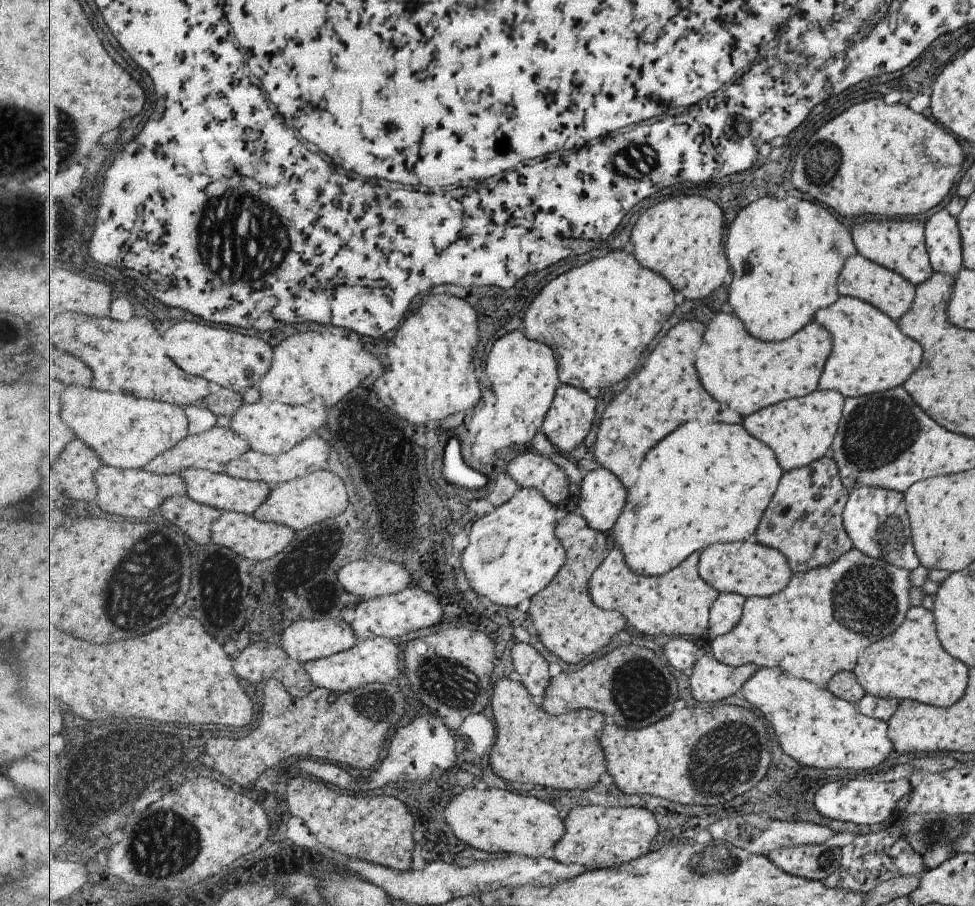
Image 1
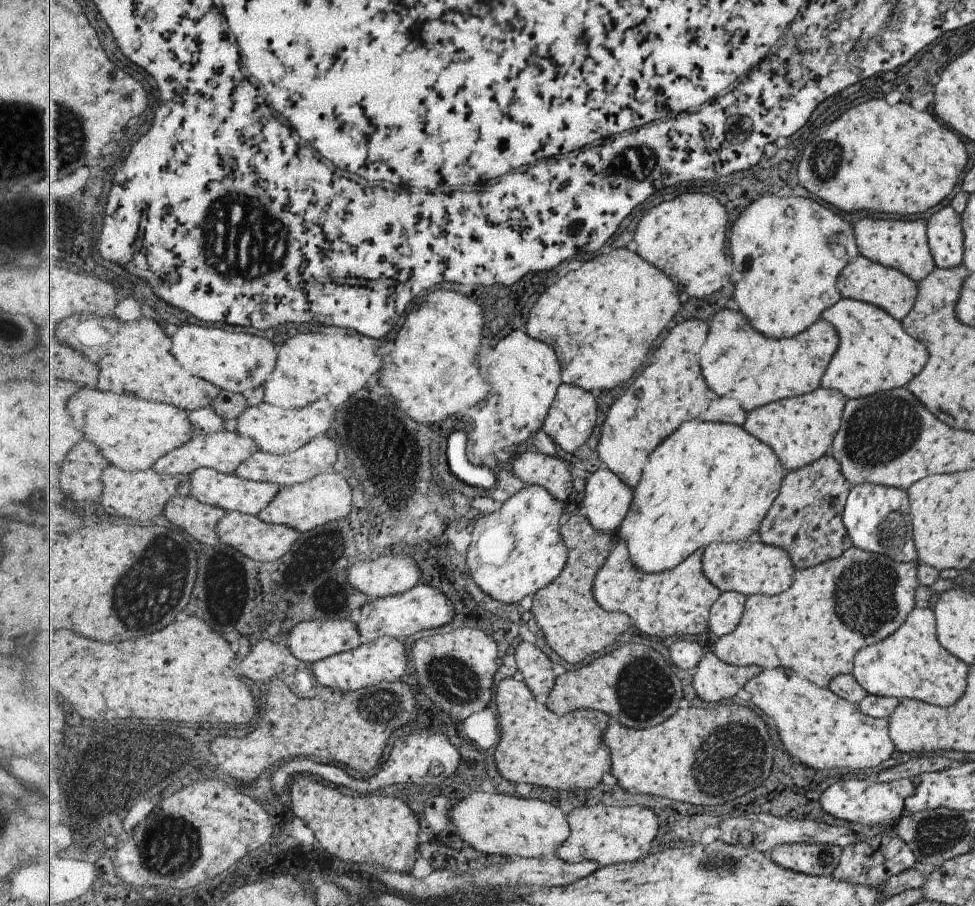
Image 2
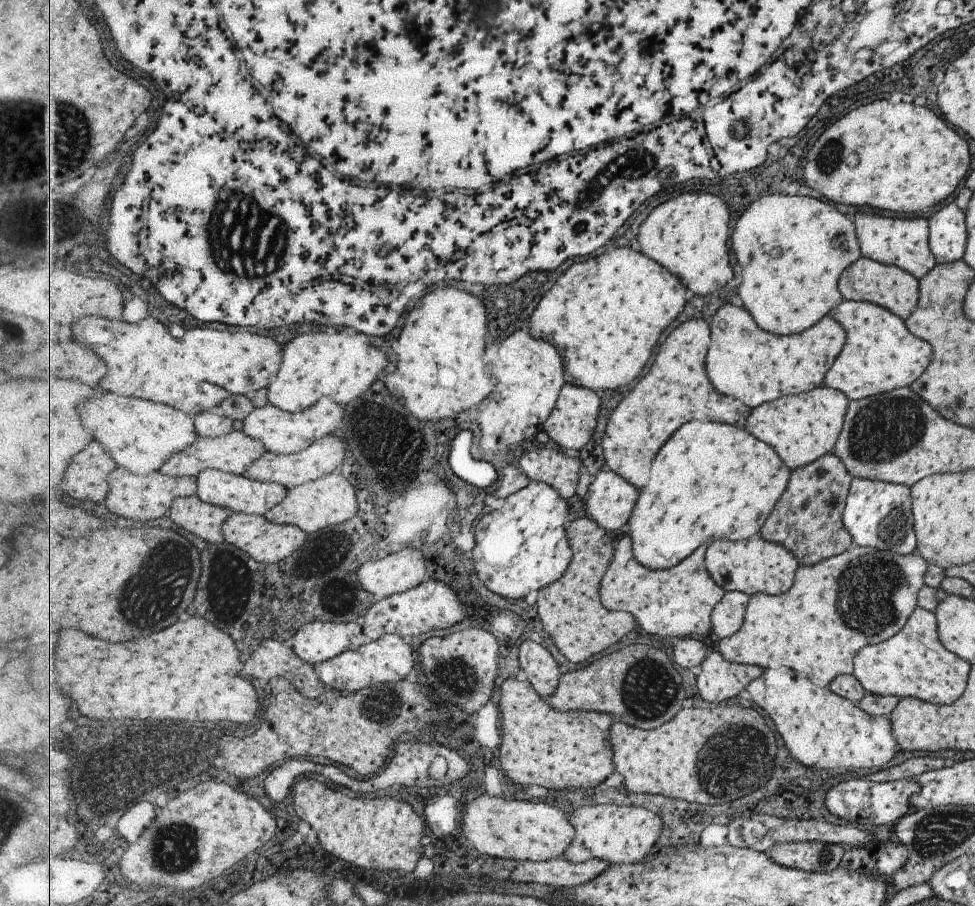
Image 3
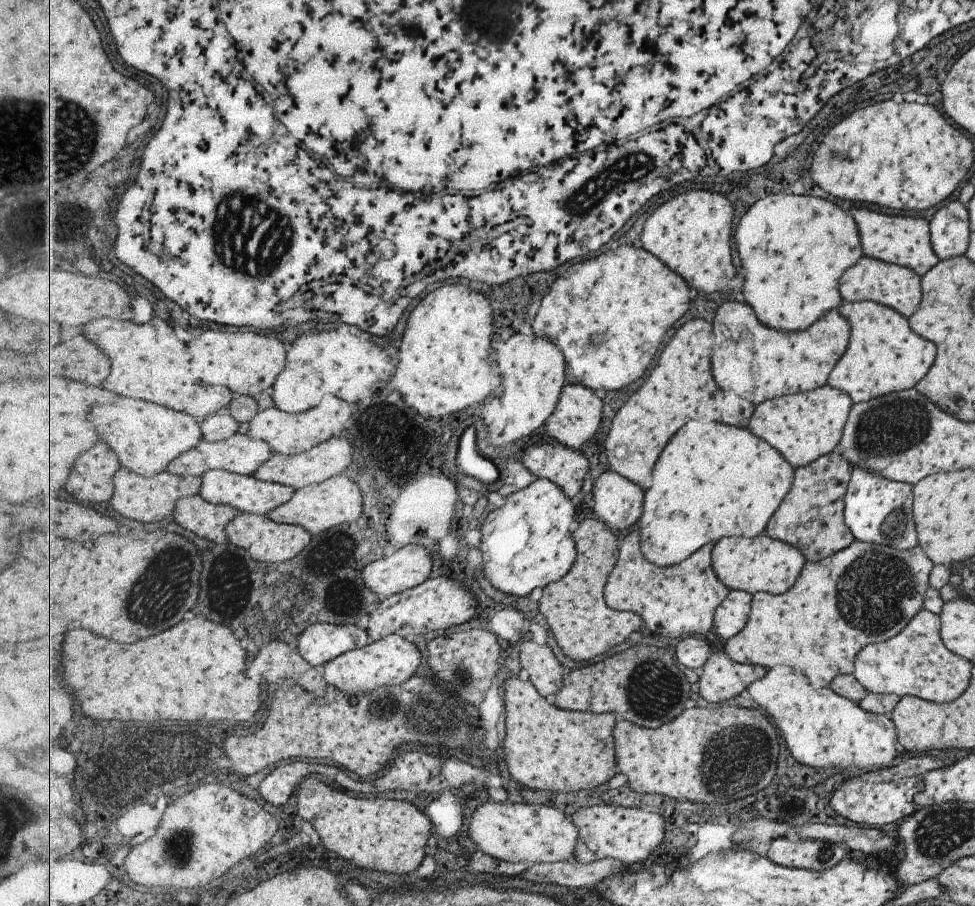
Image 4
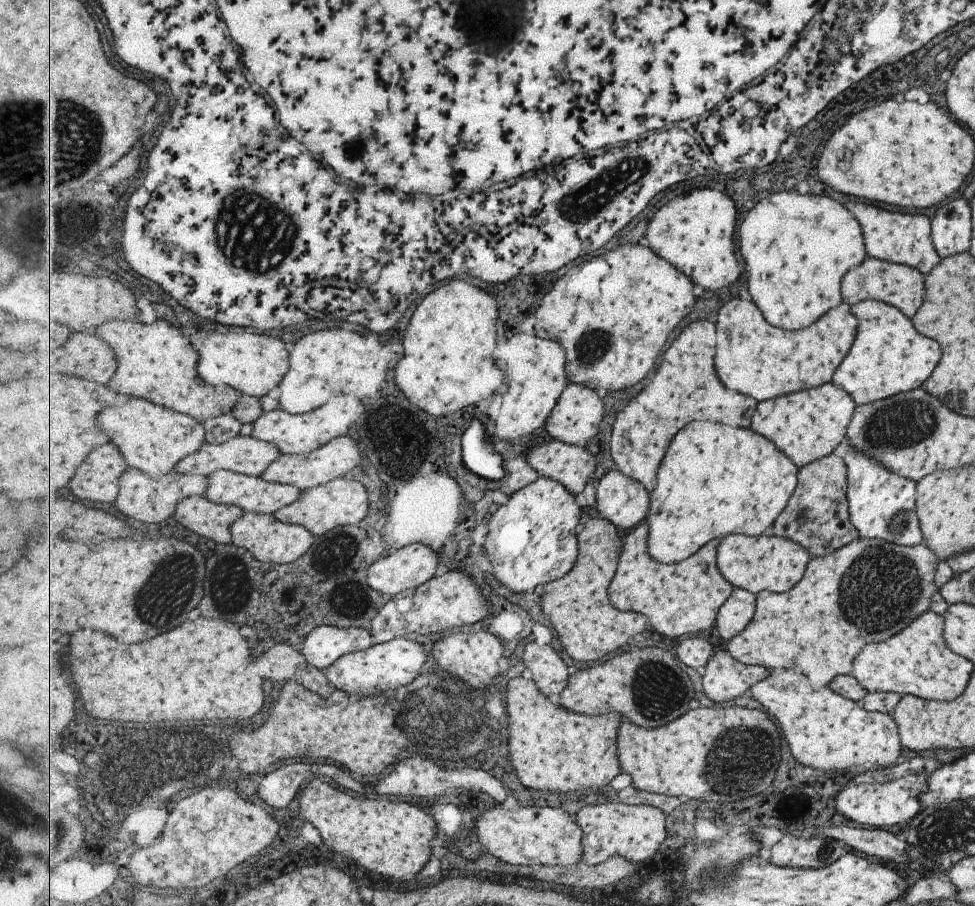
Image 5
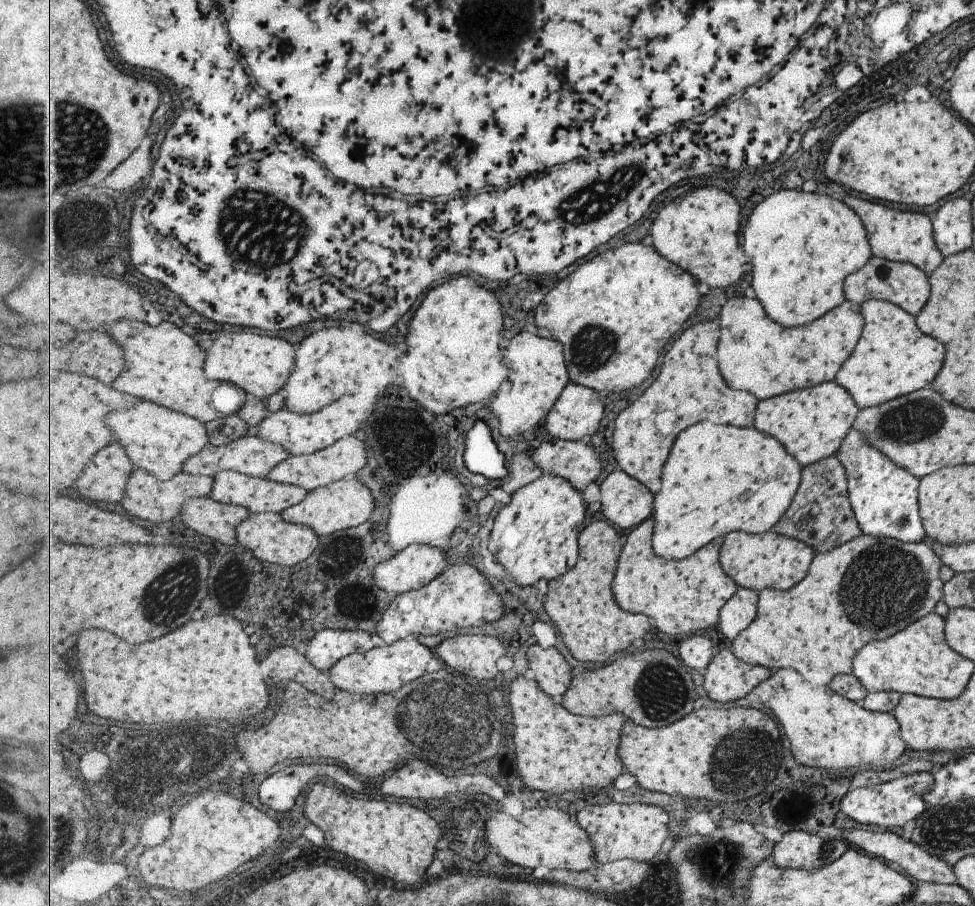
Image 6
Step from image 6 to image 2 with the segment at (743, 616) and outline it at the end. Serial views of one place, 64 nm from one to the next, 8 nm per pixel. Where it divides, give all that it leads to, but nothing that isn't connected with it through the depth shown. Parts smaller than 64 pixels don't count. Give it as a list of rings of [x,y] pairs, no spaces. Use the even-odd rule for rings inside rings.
[[[725,591],[711,609],[711,634],[718,638],[734,633],[742,624],[748,597],[737,591]]]

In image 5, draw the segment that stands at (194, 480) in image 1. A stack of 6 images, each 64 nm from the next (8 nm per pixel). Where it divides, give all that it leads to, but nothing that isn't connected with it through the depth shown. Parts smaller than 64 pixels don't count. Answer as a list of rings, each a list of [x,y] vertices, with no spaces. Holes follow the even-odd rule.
[[[221,469],[211,474],[210,485],[207,488],[206,497],[216,503],[235,505],[242,507],[247,513],[275,514],[279,510],[297,502],[303,494],[302,490],[295,485],[269,482],[263,477],[236,473],[235,471]]]

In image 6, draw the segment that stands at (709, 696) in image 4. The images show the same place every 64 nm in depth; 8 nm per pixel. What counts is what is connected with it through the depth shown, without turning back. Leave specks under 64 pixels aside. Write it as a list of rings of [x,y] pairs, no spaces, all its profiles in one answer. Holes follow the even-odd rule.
[[[732,648],[721,649],[703,676],[703,694],[717,702],[733,702],[751,696],[755,688],[771,678],[771,670],[763,665],[743,662]]]

